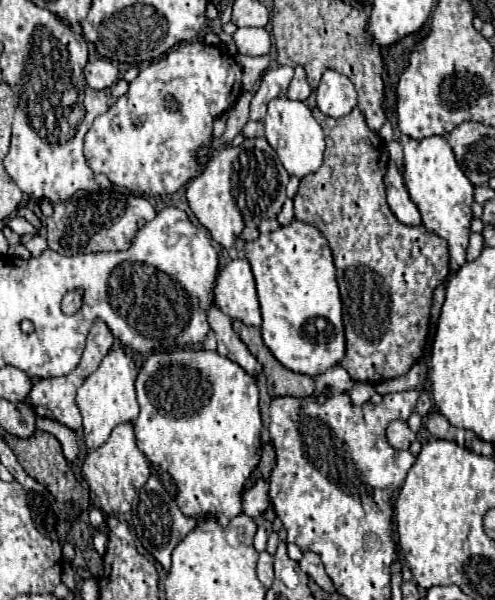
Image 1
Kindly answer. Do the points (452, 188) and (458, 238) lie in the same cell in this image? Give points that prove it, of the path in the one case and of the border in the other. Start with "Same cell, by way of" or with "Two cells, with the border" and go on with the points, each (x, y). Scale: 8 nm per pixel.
Same cell, by way of (445, 209)

